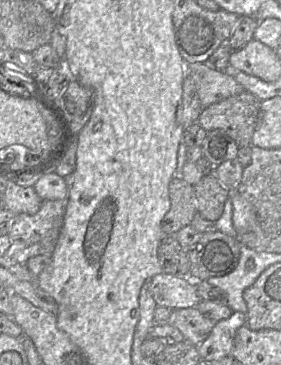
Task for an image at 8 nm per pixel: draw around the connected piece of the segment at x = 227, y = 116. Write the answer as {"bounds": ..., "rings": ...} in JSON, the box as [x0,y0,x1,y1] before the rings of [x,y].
{"bounds":[197,90,261,148],"rings":[[[244,90],[237,95],[203,108],[197,122],[207,132],[215,129],[225,131],[239,148],[251,147],[252,137],[260,120],[261,102],[255,95]]]}

